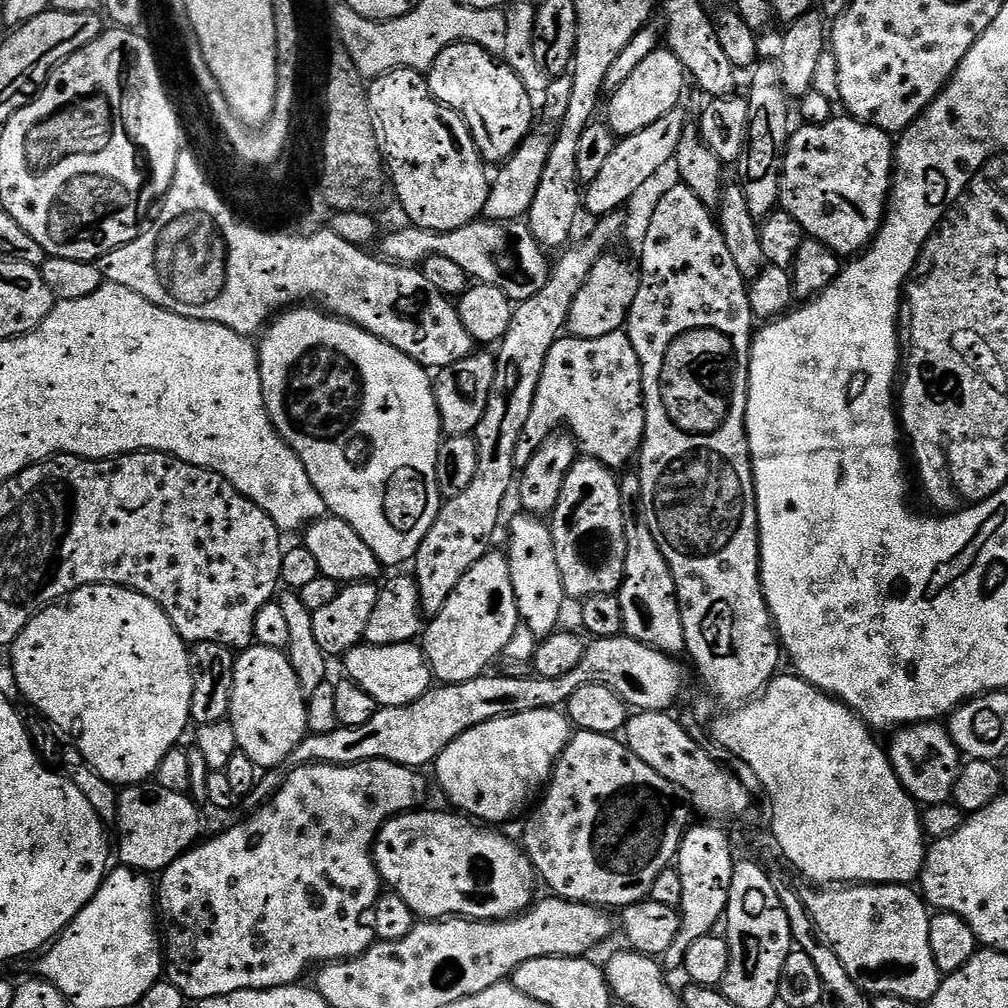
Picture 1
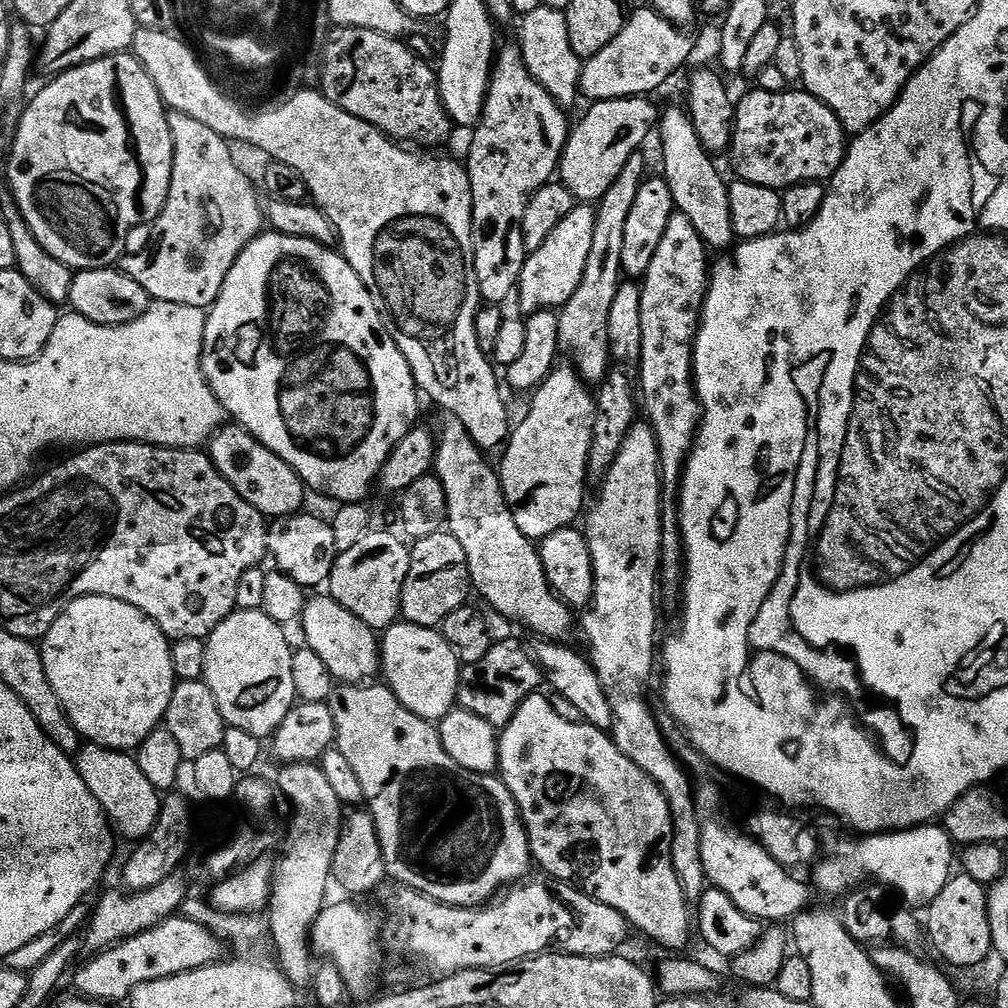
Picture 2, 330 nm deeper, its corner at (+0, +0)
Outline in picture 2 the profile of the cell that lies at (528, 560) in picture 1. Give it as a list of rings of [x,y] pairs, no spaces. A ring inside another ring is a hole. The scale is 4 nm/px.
[[[557,366],[541,382],[539,388],[531,393],[532,405],[520,425],[511,429],[503,449],[504,461],[498,464],[500,485],[504,488],[504,497],[518,522],[518,530],[526,534],[529,540],[539,542],[558,530],[575,525],[576,515],[585,507],[584,484],[588,475],[588,454],[592,441],[596,402],[589,385],[580,378],[575,367]]]

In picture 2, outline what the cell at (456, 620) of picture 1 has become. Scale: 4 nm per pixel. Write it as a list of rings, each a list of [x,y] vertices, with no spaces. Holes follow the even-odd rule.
[[[397,622],[383,629],[380,640],[380,667],[383,679],[402,702],[423,720],[439,722],[453,711],[462,663],[457,651],[437,629]]]

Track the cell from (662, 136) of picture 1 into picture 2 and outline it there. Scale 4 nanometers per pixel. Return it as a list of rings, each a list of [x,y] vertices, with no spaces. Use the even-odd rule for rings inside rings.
[[[588,202],[577,203],[570,214],[566,214],[566,218],[554,226],[546,242],[542,242],[538,250],[527,253],[518,285],[520,308],[525,317],[533,316],[536,312],[559,310],[566,302],[570,302],[570,298],[574,298],[574,290],[578,290],[578,282],[582,282],[582,273],[586,270],[595,221],[595,207]]]

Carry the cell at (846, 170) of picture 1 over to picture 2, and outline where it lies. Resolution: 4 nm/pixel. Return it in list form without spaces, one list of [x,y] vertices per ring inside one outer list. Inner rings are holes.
[[[789,90],[782,94],[751,91],[741,100],[739,97],[736,104],[736,121],[732,124],[730,157],[732,156],[732,164],[736,167],[735,175],[746,182],[777,190],[795,184],[831,181],[832,176],[842,166],[846,151],[846,133],[835,114],[807,90]]]

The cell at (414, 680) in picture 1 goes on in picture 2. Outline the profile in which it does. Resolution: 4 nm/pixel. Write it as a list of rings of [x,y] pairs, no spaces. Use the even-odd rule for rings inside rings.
[[[321,594],[307,601],[304,606],[302,617],[305,630],[306,642],[322,662],[326,662],[326,670],[338,682],[345,684],[358,684],[368,682],[372,676],[381,671],[380,667],[380,640],[377,633],[362,618],[354,618],[346,606],[342,606],[331,596]]]

